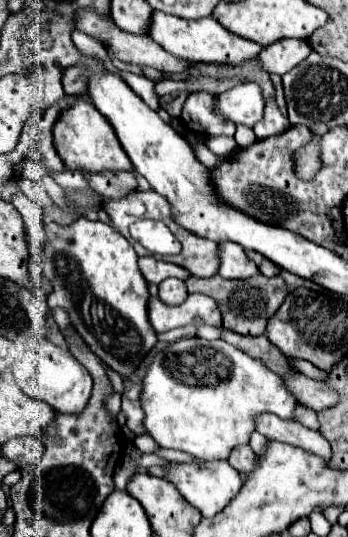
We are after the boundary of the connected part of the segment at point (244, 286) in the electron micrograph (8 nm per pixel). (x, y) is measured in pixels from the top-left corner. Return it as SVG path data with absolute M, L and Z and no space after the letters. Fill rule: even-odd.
M259 273L259 275L253 275L251 279L243 279L243 281L227 281L219 275L209 277L209 279L189 277L185 283L187 283L189 293L203 293L203 295L209 295L211 299L215 299L221 309L221 315L223 315L223 327L227 327L239 335L263 335L267 331L267 321L271 319L271 315L277 313L277 309L289 295L289 289L281 275L269 279Z

